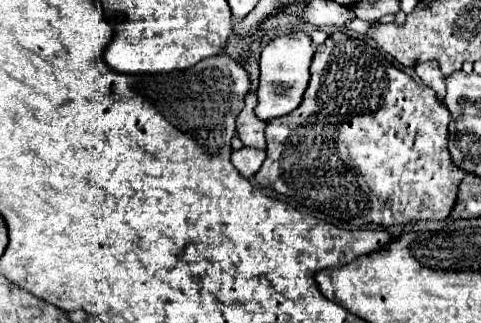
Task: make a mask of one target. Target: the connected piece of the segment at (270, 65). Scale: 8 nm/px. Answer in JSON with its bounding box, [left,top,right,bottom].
[255,32,315,122]

